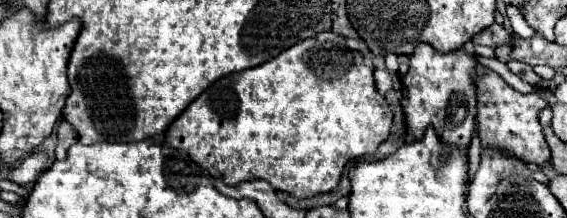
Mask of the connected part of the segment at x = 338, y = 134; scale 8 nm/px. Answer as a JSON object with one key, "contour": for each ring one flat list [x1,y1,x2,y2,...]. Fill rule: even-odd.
{"contour":[[321,32,313,38,307,38,305,42,299,42,295,46,291,46,289,50,281,52,277,58,257,66,257,68,249,68,249,70,243,70,239,74,233,74,231,80,227,82,227,78,223,80,217,80,215,84,211,84,197,100,191,102,191,106,179,114,179,118,175,118,165,134,165,142,177,150,185,150,189,152,189,156,203,166,205,172,209,172,209,176,213,178,219,178,223,180,225,184,229,186,235,186,239,182,245,182,245,180,253,180,253,178,259,178,259,180,267,180,275,190,281,190,281,192,287,192,295,198,311,198,311,196,317,196,317,194,325,194,325,192,331,192,337,184,339,184,339,178,341,178,341,172,345,168,345,164,353,158,359,158,359,156,369,156,369,154,375,154,377,146,381,142,387,140,389,136,389,128,391,128,391,122,393,122,393,112,387,104,387,100,377,92,375,88,375,78,373,78,373,68,369,68,363,60,363,56,357,52,357,50,349,50,347,48,347,42,343,36,339,34,333,34,333,32]]}

